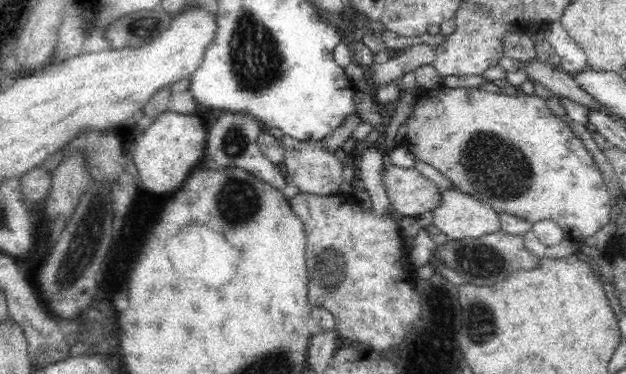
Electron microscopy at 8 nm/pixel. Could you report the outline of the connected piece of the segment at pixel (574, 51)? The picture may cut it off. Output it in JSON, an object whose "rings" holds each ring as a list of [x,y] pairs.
{"rings":[[[561,20],[547,25],[546,37],[552,47],[552,54],[560,57],[560,68],[570,74],[590,69],[587,55],[578,44],[570,38],[563,28]]]}

